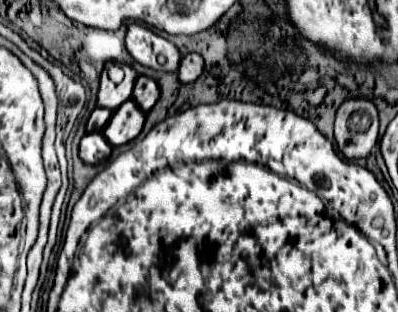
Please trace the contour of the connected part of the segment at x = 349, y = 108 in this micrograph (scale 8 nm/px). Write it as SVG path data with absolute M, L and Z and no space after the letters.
M349 99L339 107L335 119L335 141L345 159L365 159L373 151L377 137L379 119L371 101Z

